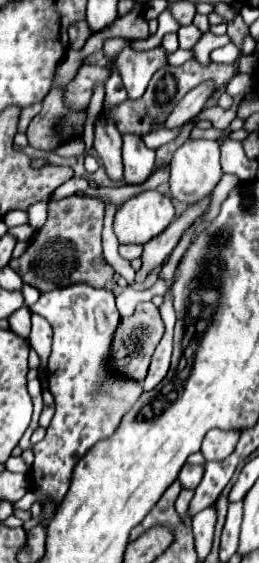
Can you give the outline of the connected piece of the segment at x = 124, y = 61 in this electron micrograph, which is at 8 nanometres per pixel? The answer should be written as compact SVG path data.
M107 40L103 44L103 52L111 58L115 58L115 66L121 72L127 96L131 100L137 100L143 96L153 72L163 68L167 62L163 60L165 50L163 46L157 46L147 52L135 52L131 48L129 40Z

